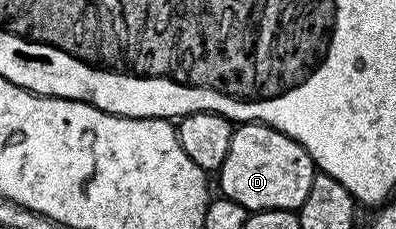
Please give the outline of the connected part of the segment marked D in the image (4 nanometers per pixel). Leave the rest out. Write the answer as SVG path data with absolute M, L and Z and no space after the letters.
M241 122L233 129L231 147L219 173L220 195L239 202L250 210L300 209L315 175L315 165L307 150L297 140L275 130L269 124Z

